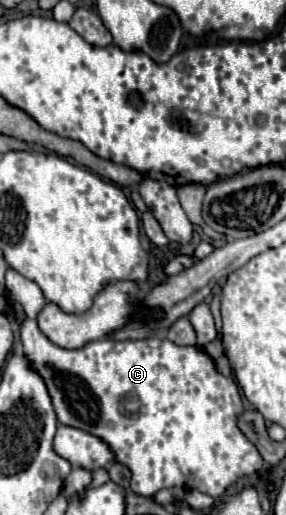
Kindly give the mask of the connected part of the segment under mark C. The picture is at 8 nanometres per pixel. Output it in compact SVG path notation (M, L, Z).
M24 321L22 323L22 345L24 345L26 357L32 361L34 369L38 369L40 375L44 377L44 381L46 381L46 387L50 391L50 397L52 397L52 403L54 403L54 409L56 409L56 415L58 415L58 421L64 423L64 425L70 425L70 427L84 429L84 431L104 439L110 445L110 449L114 451L116 461L130 467L130 471L132 471L132 491L134 493L144 495L144 497L152 497L152 495L156 495L158 491L162 491L166 487L182 487L182 489L198 489L198 491L208 493L208 495L212 495L216 499L216 497L222 497L226 493L226 489L234 485L234 481L240 481L242 477L248 477L248 475L258 473L262 469L262 465L264 465L262 455L258 453L256 445L238 429L238 417L242 415L244 405L242 405L236 383L230 377L220 375L216 371L216 367L214 367L212 357L208 357L200 347L180 347L180 345L174 345L172 341L168 341L168 339L144 337L144 339L136 339L136 341L100 339L100 341L88 343L84 349L72 349L70 351L70 349L62 349L62 347L54 345L38 329L36 321Z

